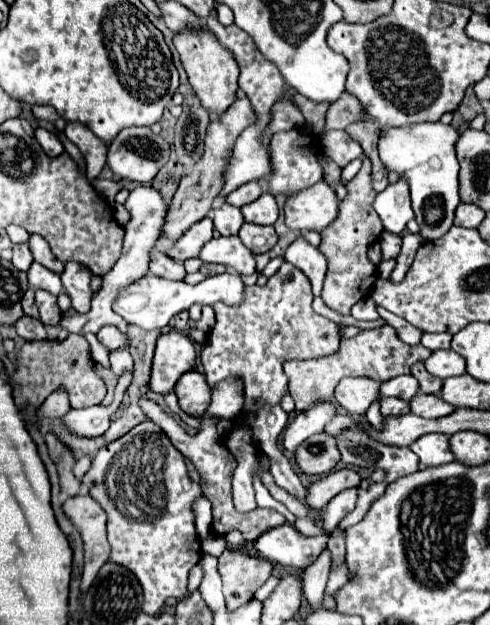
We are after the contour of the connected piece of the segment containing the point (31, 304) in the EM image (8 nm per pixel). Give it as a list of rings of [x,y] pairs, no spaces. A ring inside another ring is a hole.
[[[27,289],[23,299],[21,299],[21,305],[23,305],[23,311],[25,315],[31,315],[31,317],[37,317],[37,307],[35,307],[35,301],[33,301],[33,289]]]

